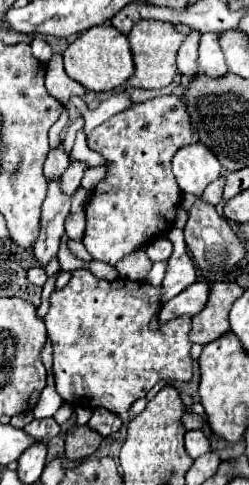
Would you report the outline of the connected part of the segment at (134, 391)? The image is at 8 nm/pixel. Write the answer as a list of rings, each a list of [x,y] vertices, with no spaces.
[[[88,269],[72,271],[70,283],[62,291],[54,291],[50,297],[50,311],[44,319],[48,337],[54,343],[54,381],[56,391],[66,403],[82,407],[104,407],[116,413],[122,423],[132,421],[130,407],[136,399],[146,397],[146,393],[162,379],[190,381],[192,379],[192,357],[188,339],[192,329],[190,317],[176,317],[160,325],[160,329],[150,329],[150,319],[162,309],[162,287],[152,287],[148,281],[102,281],[94,277]]]

